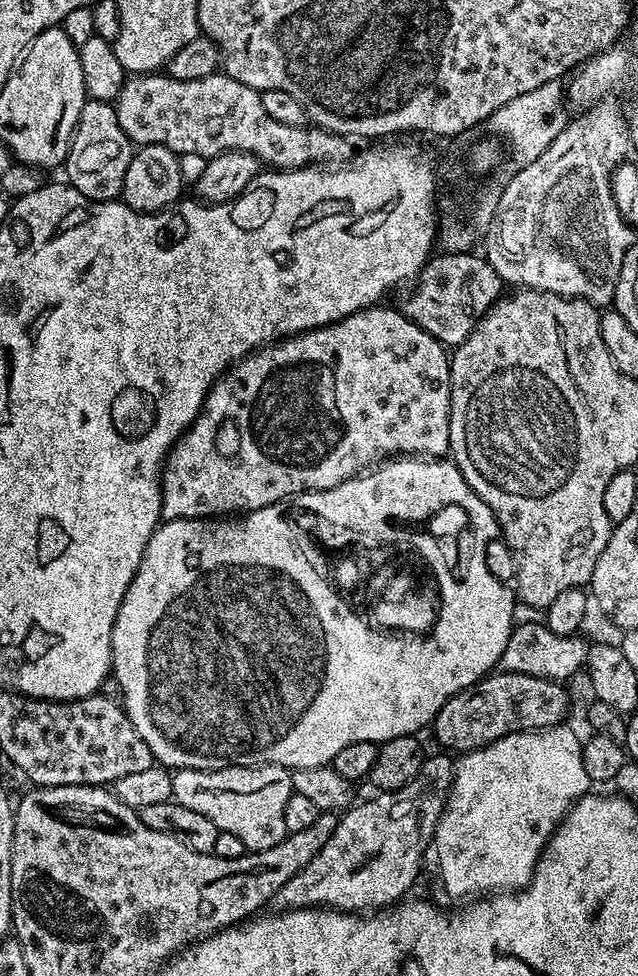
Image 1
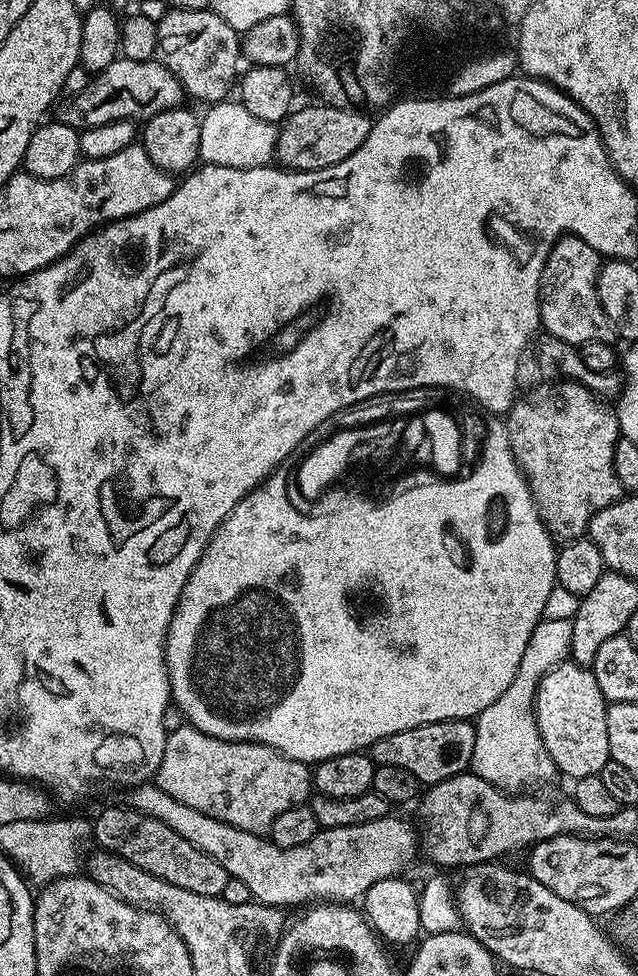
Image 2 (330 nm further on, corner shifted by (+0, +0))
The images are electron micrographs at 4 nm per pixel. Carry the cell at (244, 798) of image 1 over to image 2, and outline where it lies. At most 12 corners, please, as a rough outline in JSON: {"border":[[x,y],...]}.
{"border":[[185,722],[154,782],[170,798],[271,833],[309,803],[309,765]]}

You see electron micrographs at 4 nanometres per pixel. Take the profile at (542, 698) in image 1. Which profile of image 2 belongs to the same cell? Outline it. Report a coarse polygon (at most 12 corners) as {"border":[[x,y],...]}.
{"border":[[430,722],[374,742],[377,766],[431,786],[469,771],[476,725]]}

